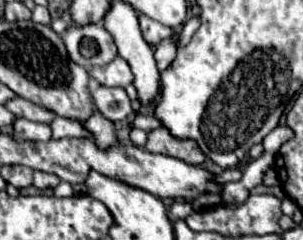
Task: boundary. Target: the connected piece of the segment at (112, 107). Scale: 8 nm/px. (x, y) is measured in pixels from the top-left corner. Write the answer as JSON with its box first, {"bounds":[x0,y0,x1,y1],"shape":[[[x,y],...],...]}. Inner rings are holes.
{"bounds":[92,86,132,122],"shape":[[[98,86],[92,90],[94,104],[102,116],[106,116],[112,122],[126,120],[132,114],[130,98],[122,88],[108,88],[108,86]]]}

